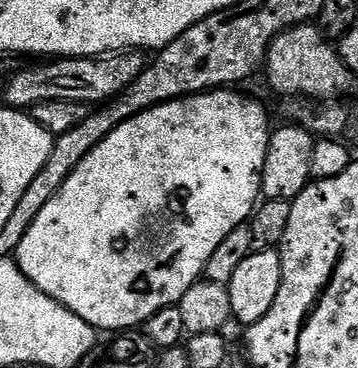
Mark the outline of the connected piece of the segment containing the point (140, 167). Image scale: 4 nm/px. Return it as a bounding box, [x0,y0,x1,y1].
[16,90,272,334]

